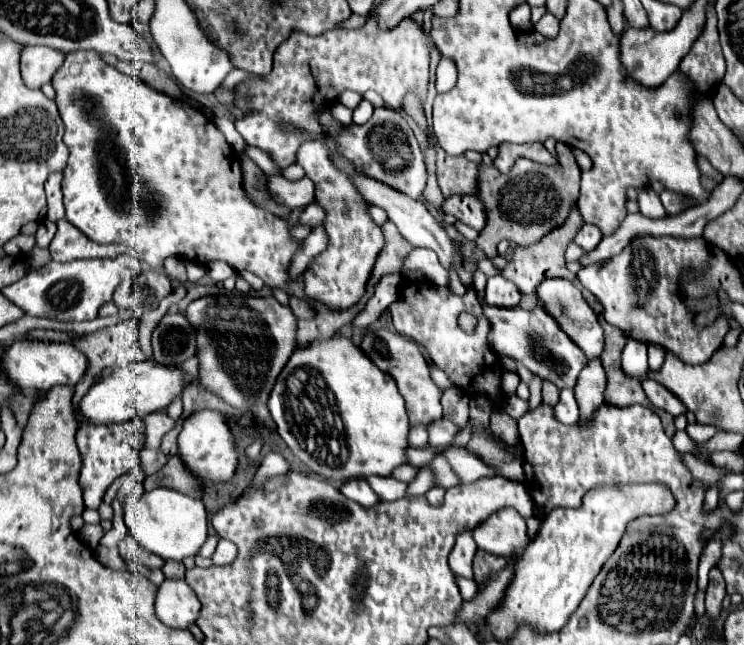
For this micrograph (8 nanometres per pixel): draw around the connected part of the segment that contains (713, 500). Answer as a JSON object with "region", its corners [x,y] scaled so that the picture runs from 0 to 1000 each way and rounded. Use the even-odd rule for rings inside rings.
{"region":[[[965,749],[949,761],[949,771],[946,771],[946,795],[960,792],[962,786],[965,786]]]}

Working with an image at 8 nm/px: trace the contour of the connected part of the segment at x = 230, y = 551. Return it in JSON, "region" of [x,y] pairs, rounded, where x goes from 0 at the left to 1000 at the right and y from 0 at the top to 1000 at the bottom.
{"region":[[[296,834],[290,853],[285,862],[288,876],[306,876],[315,870],[319,862],[319,848],[310,839]]]}

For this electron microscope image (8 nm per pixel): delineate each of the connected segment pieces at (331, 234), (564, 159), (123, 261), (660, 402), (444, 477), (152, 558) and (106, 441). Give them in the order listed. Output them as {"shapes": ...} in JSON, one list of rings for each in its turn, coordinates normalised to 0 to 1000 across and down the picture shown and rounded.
{"shapes":[[[[411,219],[398,237],[398,253],[425,287],[425,312],[441,327],[435,346],[441,361],[441,386],[430,392],[422,402],[422,411],[409,423],[409,442],[411,457],[419,464],[427,464],[444,476],[470,476],[487,460],[492,433],[517,372],[512,353],[492,330],[492,312],[473,290],[470,278],[444,256],[438,240],[441,231],[430,219]]],[[[761,225],[750,228],[750,262],[728,259],[712,247],[696,247],[685,268],[672,268],[667,256],[642,253],[642,287],[640,305],[653,321],[653,349],[642,361],[640,380],[659,398],[669,398],[667,380],[680,371],[688,380],[712,380],[745,352],[753,352],[761,343],[761,333],[769,315],[777,309],[780,290],[780,259],[772,240],[761,240]]],[[[164,392],[153,402],[142,398],[142,402],[99,402],[99,405],[89,405],[89,408],[75,408],[67,405],[59,414],[38,423],[32,433],[27,433],[24,439],[16,439],[13,445],[5,445],[3,454],[24,476],[30,476],[35,482],[35,488],[48,488],[48,491],[67,491],[75,498],[124,498],[132,491],[132,479],[134,473],[151,467],[151,454],[153,448],[172,429],[180,429],[188,423],[188,405],[177,395],[177,392]]],[[[879,588],[866,591],[866,594],[863,594],[863,603],[868,606],[871,619],[874,619],[884,634],[892,634],[892,637],[903,640],[906,647],[909,647],[909,643],[917,643],[917,640],[925,637],[922,628],[917,628],[911,616],[906,616],[890,594],[882,594]]],[[[594,705],[583,709],[583,715],[575,718],[575,727],[583,733],[583,743],[586,743],[586,752],[589,755],[610,755],[616,752],[616,740],[610,736],[610,730],[605,730],[605,721],[599,718],[599,712]]],[[[175,829],[159,845],[159,854],[164,857],[167,867],[172,867],[172,870],[185,870],[185,873],[202,879],[202,882],[218,879],[218,873],[220,873],[220,867],[212,867],[212,860],[202,860],[202,854],[196,854],[194,848],[188,848],[188,845],[183,842],[183,836],[177,836]]],[[[169,653],[156,662],[148,659],[148,665],[105,668],[102,687],[113,712],[113,721],[108,730],[113,780],[121,789],[132,789],[132,783],[137,780],[140,761],[151,752],[151,746],[167,733],[175,733],[180,724],[188,721],[188,699],[194,696],[194,687],[196,687],[196,668],[191,653]]]]}

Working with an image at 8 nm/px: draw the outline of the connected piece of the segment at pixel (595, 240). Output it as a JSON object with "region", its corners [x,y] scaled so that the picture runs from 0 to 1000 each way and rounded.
{"region":[[[788,346],[780,358],[777,358],[777,364],[774,364],[774,377],[782,383],[782,386],[788,386],[788,389],[796,389],[796,386],[801,386],[801,380],[809,374],[809,358],[801,352],[801,349],[793,349],[793,346]]]}

